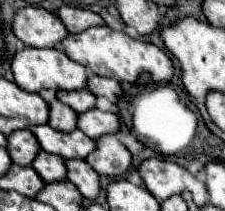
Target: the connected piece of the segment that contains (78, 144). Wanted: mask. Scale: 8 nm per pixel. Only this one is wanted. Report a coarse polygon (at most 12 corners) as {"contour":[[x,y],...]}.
{"contour":[[44,126],[28,128],[42,150],[62,158],[86,158],[94,140]]}

